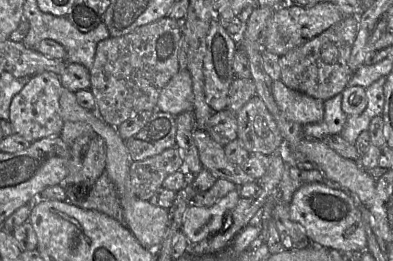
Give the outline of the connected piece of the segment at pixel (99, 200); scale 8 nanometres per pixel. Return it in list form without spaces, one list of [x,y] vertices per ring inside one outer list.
[[[106,171],[96,180],[87,197],[76,204],[84,209],[92,209],[105,213],[128,228],[124,221],[123,208],[117,189]]]

